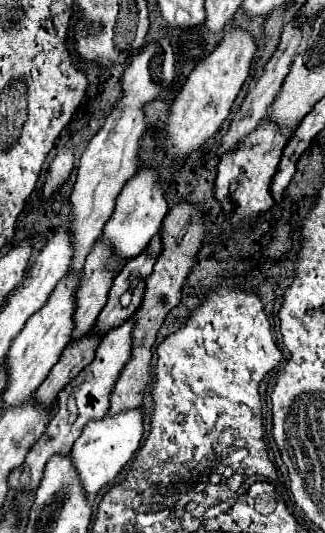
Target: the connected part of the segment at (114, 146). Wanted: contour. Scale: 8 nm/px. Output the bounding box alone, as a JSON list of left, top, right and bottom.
[70,40,176,270]

